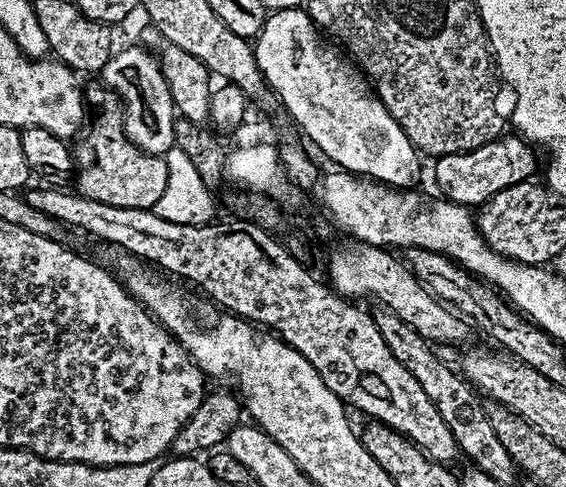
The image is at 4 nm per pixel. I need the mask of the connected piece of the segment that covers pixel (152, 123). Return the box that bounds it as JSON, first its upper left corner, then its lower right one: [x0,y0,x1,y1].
[102,47,178,155]

